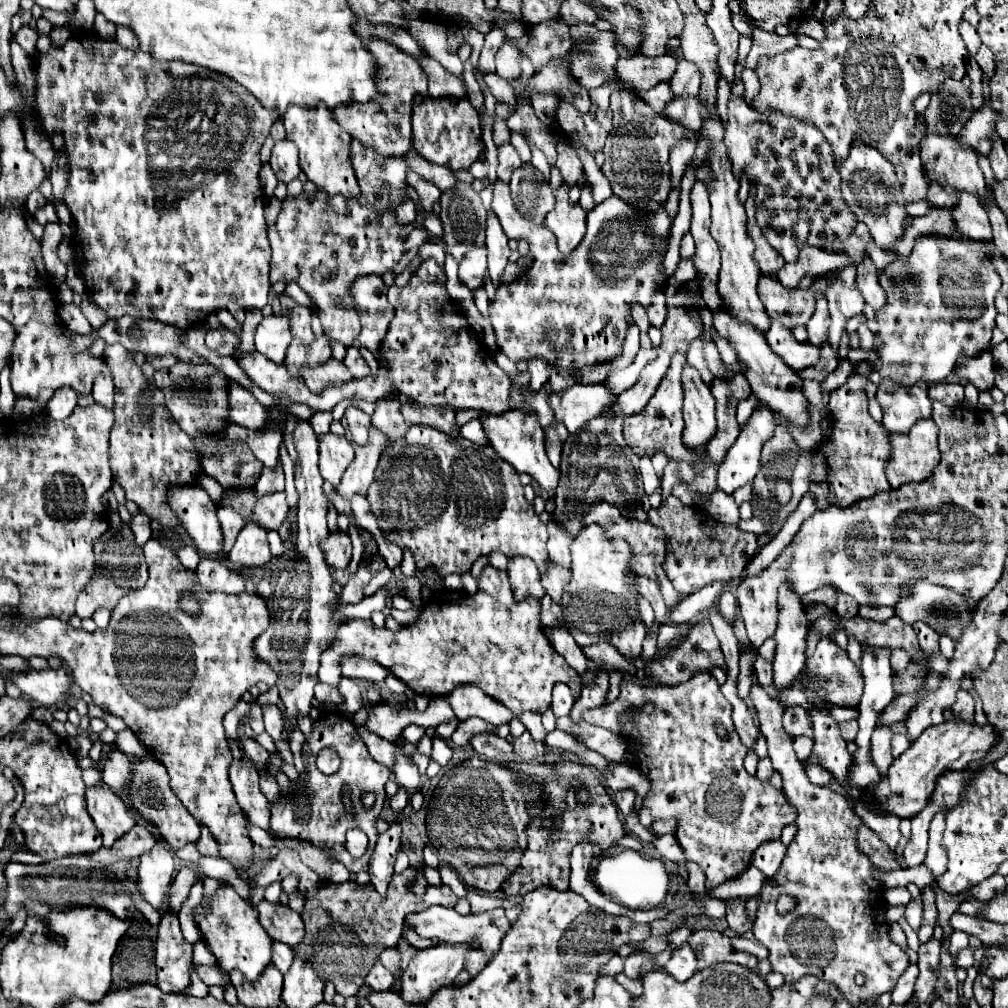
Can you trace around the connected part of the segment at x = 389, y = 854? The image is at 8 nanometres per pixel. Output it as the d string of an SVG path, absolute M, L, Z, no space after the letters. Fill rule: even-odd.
M392 825L386 833L378 837L376 849L370 859L370 883L378 891L378 895L388 893L388 883L394 875L394 861L400 847L400 825Z

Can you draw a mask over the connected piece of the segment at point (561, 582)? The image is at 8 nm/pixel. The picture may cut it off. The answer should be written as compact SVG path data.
M550 565L548 575L542 577L542 585L546 589L546 593L550 595L550 599L560 605L562 603L562 595L564 595L564 587L570 583L570 571Z

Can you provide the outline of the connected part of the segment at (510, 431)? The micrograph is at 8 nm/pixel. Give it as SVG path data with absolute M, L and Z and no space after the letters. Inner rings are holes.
M506 411L502 415L492 415L492 413L482 413L480 415L480 421L482 421L482 427L490 439L490 445L496 449L496 453L506 461L510 463L518 473L528 473L532 475L538 485L544 489L544 491L554 491L556 485L558 485L558 477L560 477L560 471L554 469L546 457L546 451L544 451L544 429L540 427L536 415L532 413L526 413L526 411Z

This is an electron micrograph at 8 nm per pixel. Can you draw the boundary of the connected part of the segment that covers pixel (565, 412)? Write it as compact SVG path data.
M576 383L562 393L550 393L550 407L556 413L556 421L564 423L570 433L576 433L586 421L594 417L606 417L616 405L616 395L606 383Z

